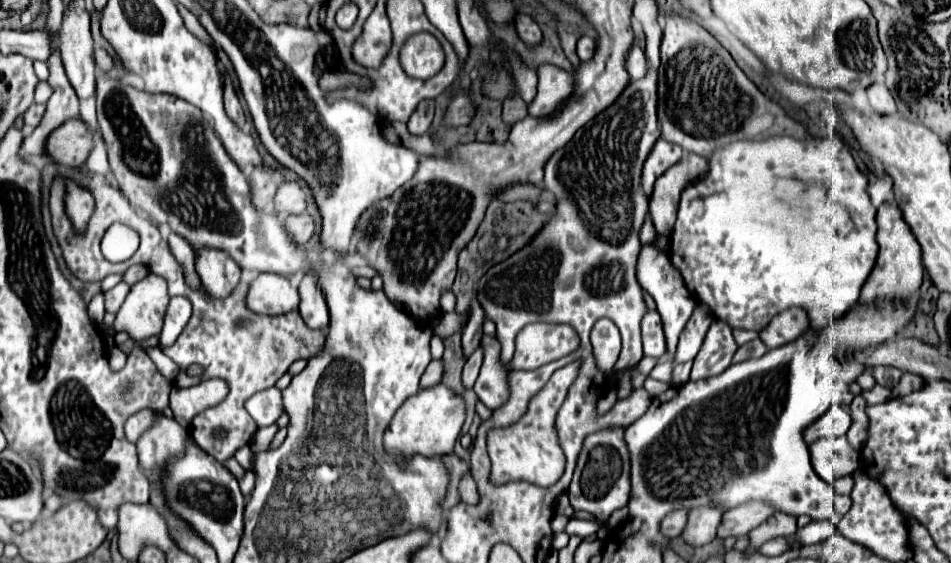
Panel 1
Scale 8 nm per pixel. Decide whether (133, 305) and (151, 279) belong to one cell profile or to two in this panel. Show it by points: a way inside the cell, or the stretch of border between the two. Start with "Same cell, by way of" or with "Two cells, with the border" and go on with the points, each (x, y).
Same cell, by way of (147, 294)

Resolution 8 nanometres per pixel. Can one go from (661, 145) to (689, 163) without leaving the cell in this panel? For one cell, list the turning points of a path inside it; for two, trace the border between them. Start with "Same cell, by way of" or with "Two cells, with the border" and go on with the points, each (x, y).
Two cells, with the border (649, 197), (652, 197), (656, 180), (676, 162), (679, 162), (684, 152)

